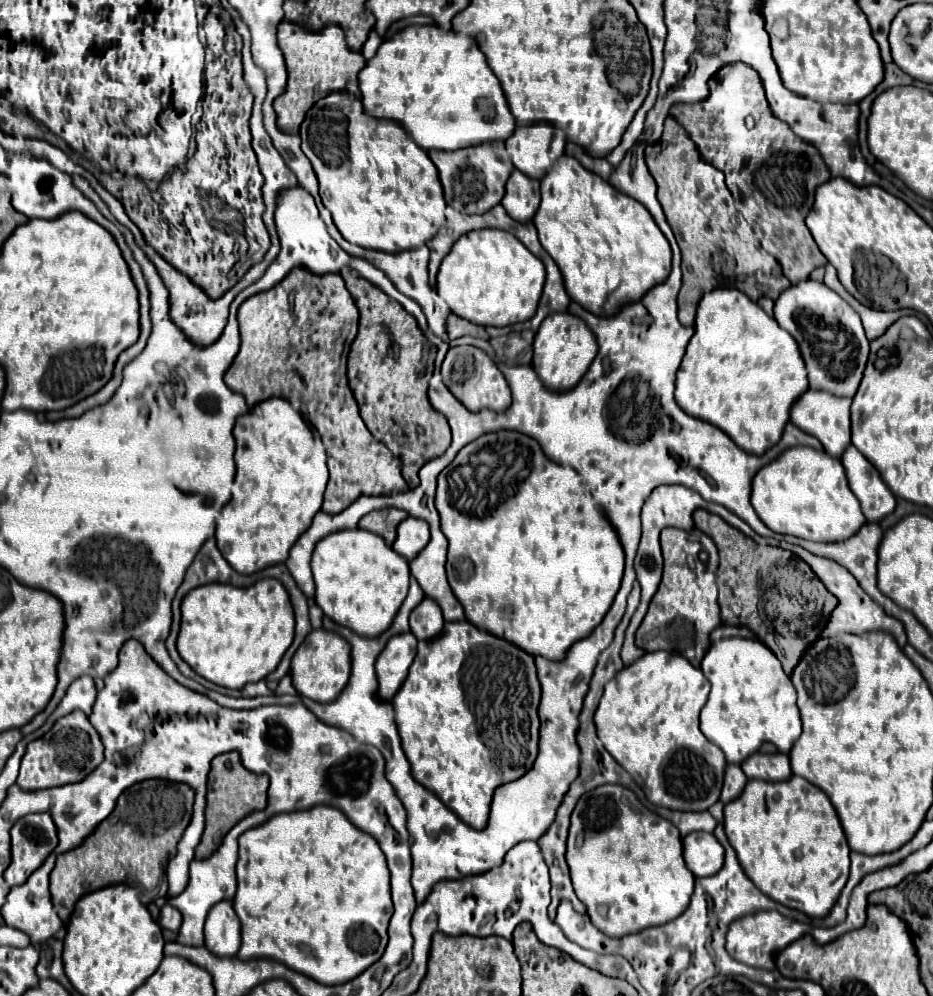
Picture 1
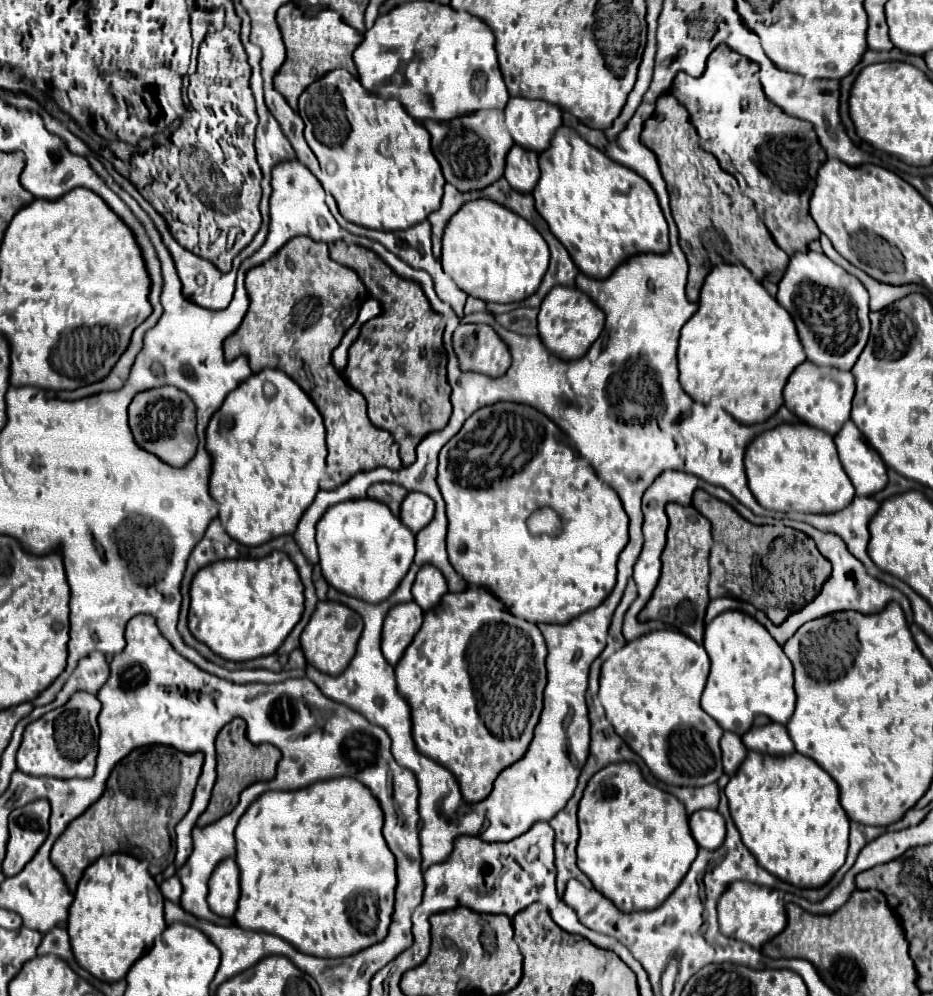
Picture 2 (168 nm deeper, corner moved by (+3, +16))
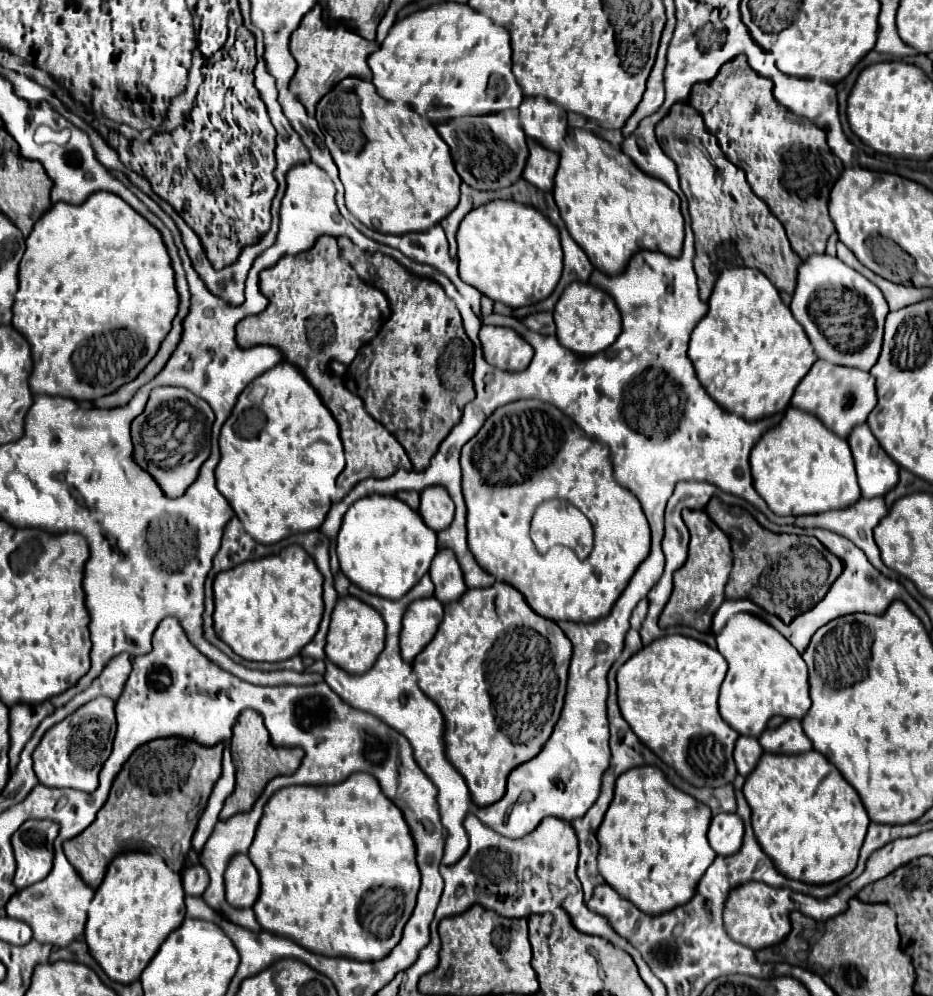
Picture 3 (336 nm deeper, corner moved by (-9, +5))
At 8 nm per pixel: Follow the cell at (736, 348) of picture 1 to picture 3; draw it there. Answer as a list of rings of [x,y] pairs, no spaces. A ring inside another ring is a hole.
[[[753,267],[725,269],[707,301],[707,315],[695,325],[689,341],[689,359],[693,361],[699,383],[705,391],[727,411],[739,411],[745,419],[757,421],[787,409],[791,395],[799,381],[807,375],[817,361],[813,345],[809,343],[803,327],[795,321],[791,309],[781,301],[773,283]]]

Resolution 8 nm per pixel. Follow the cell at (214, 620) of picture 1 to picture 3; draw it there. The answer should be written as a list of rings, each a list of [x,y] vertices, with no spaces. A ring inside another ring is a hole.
[[[289,545],[277,555],[269,555],[255,561],[245,561],[241,567],[233,567],[217,575],[213,583],[215,591],[215,631],[217,635],[243,659],[249,661],[285,661],[299,655],[301,649],[315,637],[323,617],[323,575],[317,569],[313,557],[301,545]]]

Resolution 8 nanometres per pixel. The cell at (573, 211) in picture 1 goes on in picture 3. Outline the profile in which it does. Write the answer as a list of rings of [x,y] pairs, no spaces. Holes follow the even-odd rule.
[[[569,129],[561,143],[561,163],[555,175],[553,187],[555,203],[561,217],[577,241],[577,245],[589,255],[591,263],[607,275],[617,275],[625,269],[625,263],[641,251],[661,251],[669,257],[681,255],[685,237],[685,219],[681,215],[681,199],[663,181],[643,173],[621,149],[615,149],[609,141],[597,137],[587,129]]]

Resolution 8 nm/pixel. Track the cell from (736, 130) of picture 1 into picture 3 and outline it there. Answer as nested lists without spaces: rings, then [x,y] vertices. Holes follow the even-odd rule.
[[[739,55],[733,61],[725,63],[713,81],[697,83],[691,91],[689,103],[703,115],[707,129],[717,137],[727,159],[747,173],[747,181],[755,195],[761,197],[773,209],[773,215],[783,223],[795,253],[801,259],[807,259],[815,253],[825,253],[827,239],[835,231],[835,225],[827,211],[827,203],[829,193],[835,181],[839,179],[841,171],[835,163],[835,155],[827,147],[823,131],[815,127],[809,119],[797,117],[789,109],[781,107],[773,97],[771,79],[765,79],[759,73],[755,73],[749,67],[745,55]]]

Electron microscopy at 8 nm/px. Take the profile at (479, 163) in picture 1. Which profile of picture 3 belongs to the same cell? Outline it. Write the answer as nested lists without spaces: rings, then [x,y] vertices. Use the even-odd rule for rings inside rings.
[[[517,109],[481,117],[449,119],[445,123],[439,123],[437,131],[451,149],[451,157],[459,177],[469,183],[469,187],[479,191],[491,191],[509,187],[521,177],[529,151]]]

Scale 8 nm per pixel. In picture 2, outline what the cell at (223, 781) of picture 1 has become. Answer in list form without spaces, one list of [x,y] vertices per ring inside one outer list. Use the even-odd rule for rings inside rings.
[[[235,718],[231,720],[217,736],[217,782],[215,782],[215,788],[213,788],[213,794],[211,794],[211,800],[209,800],[209,806],[207,810],[199,816],[197,820],[197,826],[203,828],[203,826],[209,826],[213,824],[215,820],[223,818],[229,810],[233,810],[239,802],[239,794],[255,784],[255,782],[263,782],[263,780],[271,780],[275,776],[275,768],[277,768],[277,762],[281,758],[281,752],[275,748],[275,746],[267,746],[267,744],[251,744],[245,736],[245,722],[241,718]]]

